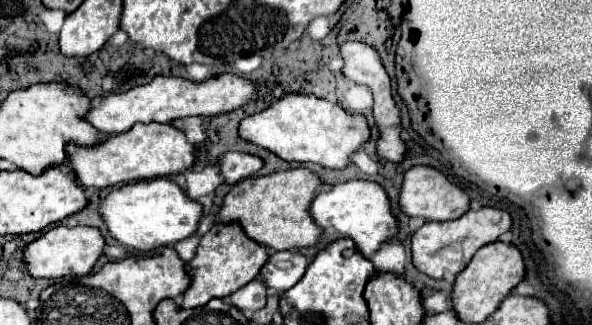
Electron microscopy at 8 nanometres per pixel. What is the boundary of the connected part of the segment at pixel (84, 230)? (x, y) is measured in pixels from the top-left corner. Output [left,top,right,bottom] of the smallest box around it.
[22,226,106,278]

